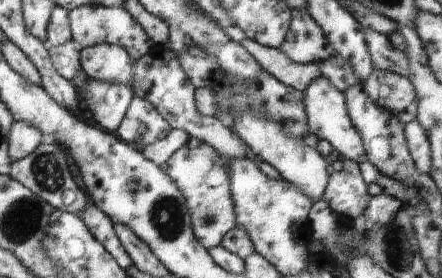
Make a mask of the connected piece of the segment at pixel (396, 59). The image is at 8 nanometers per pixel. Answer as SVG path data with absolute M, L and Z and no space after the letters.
M363 28L363 32L372 63L379 70L391 71L407 77L409 74L407 54L394 48L386 34L378 33L372 28Z

